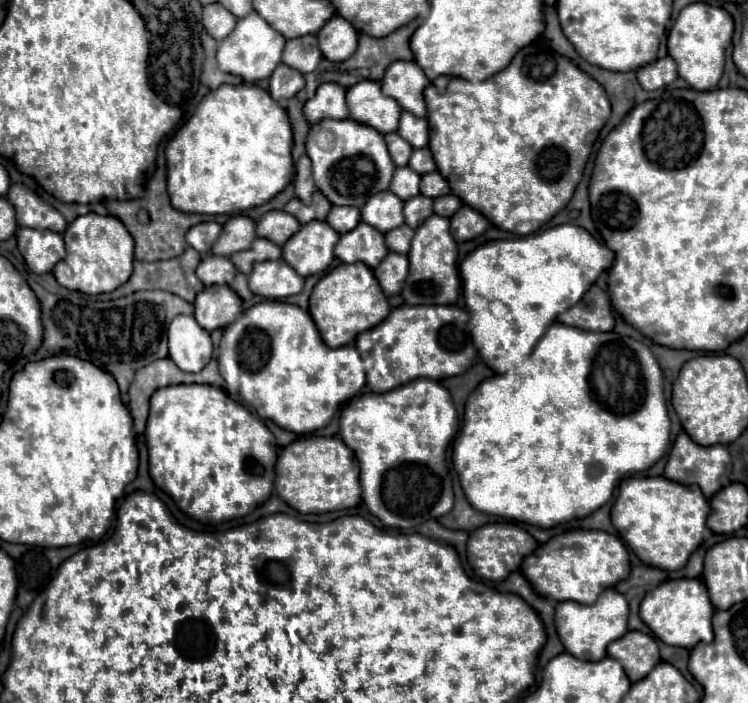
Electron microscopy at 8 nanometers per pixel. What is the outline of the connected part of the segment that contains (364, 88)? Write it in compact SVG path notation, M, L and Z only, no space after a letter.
M366 79L348 87L346 103L354 121L362 121L362 125L370 125L378 129L382 135L398 129L402 109L392 97L386 97L382 93L378 81Z

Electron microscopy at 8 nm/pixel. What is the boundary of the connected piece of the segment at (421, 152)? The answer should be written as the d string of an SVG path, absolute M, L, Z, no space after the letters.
M422 147L422 149L414 149L410 161L408 161L410 169L414 169L416 173L424 175L424 173L432 173L436 171L436 163L432 159L432 153L428 147Z

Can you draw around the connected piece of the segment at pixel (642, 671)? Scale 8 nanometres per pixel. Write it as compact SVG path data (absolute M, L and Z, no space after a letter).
M628 631L618 641L612 641L608 645L608 655L622 661L632 683L646 677L646 673L650 673L650 669L660 661L654 637L640 631Z

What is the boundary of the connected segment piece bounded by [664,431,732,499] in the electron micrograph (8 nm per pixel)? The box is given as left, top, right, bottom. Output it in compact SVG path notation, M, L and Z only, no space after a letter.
M680 431L672 445L672 451L668 455L664 477L670 477L672 481L678 481L682 485L698 485L702 489L704 497L710 499L718 489L722 489L722 485L728 483L728 475L732 471L728 467L730 467L730 453L724 445L702 447L702 445L694 443L684 431Z

